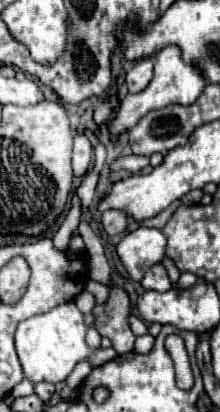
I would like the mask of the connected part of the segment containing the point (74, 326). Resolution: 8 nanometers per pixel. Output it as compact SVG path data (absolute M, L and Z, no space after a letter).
M72 301L22 321L16 329L16 353L22 363L24 377L30 379L32 383L40 383L40 381L60 383L70 375L74 365L82 359L90 359L92 367L100 367L116 357L116 351L112 347L92 351L86 345L84 335L86 335L86 327L84 327L82 313L76 309Z

